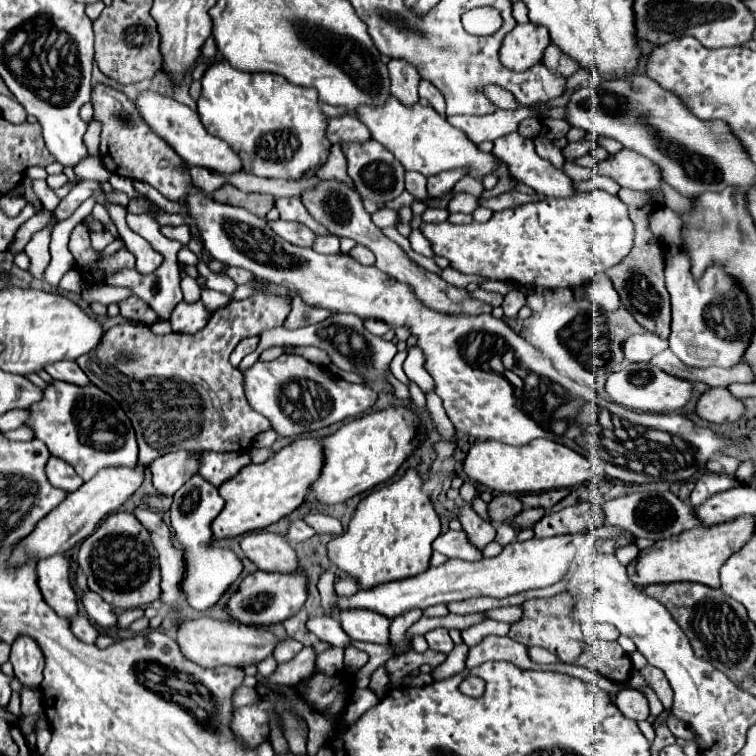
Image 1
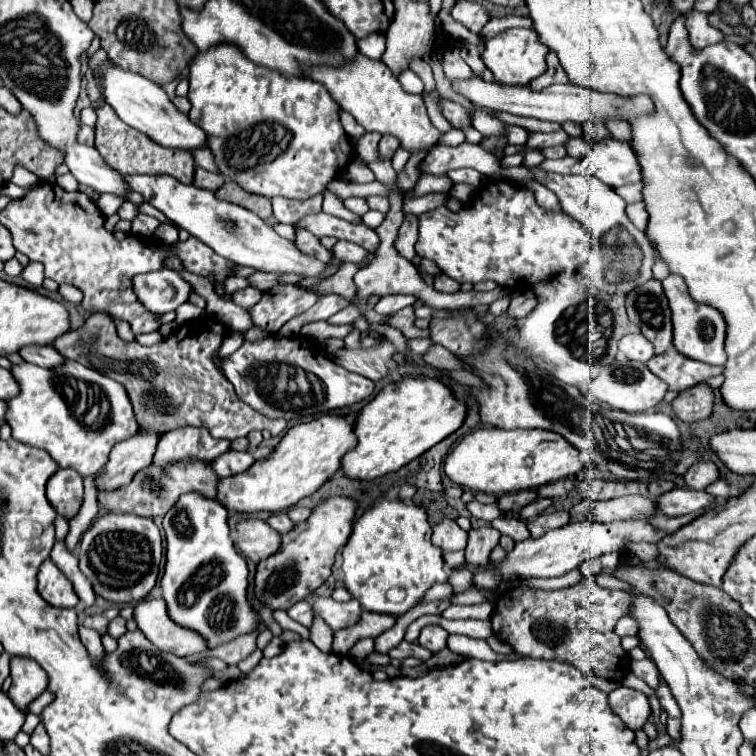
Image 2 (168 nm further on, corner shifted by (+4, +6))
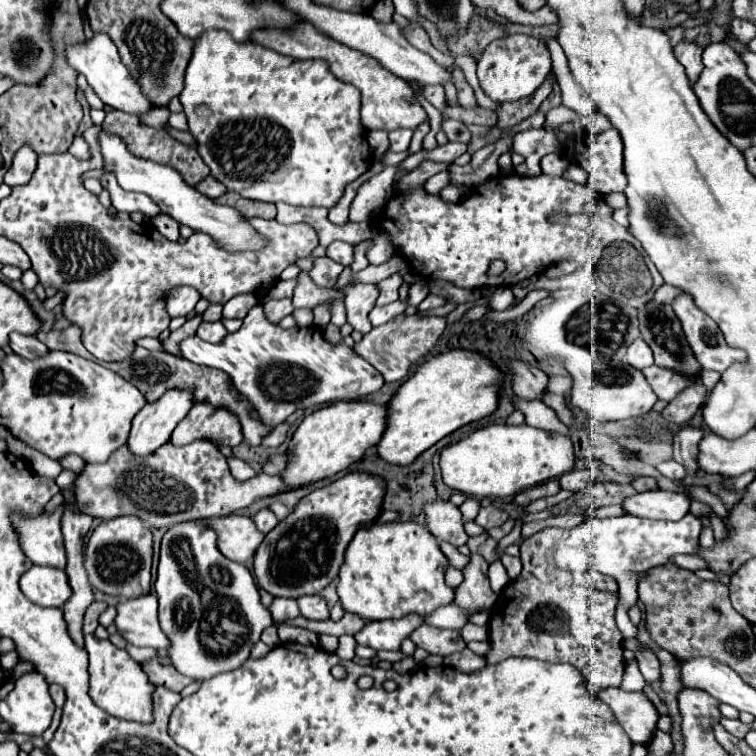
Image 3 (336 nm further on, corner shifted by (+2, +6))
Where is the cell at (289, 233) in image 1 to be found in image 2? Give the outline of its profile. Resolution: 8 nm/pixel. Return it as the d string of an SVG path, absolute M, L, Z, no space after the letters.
M296 229L296 239L294 239L294 243L296 243L298 249L302 249L302 251L308 253L308 255L318 257L318 259L324 261L324 263L330 263L330 261L332 261L328 249L324 249L322 243L320 243L320 239L314 237L312 233L308 233L308 229Z

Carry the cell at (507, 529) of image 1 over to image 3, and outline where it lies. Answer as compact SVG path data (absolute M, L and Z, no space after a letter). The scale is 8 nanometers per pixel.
M502 555L502 565L506 567L506 573L508 577L514 581L518 575L520 575L520 569L522 569L522 563L518 557L510 557L510 555Z

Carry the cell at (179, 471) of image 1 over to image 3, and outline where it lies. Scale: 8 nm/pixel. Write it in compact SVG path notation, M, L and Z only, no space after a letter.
M194 403L190 413L174 429L172 443L186 445L194 439L216 439L224 445L236 447L242 443L244 435L236 413L210 403Z

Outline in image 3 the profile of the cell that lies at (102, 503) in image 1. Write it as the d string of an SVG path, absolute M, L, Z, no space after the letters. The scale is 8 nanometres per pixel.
M188 389L166 391L158 401L146 403L134 421L128 437L128 447L136 455L150 455L160 445L170 441L176 425L188 415L194 405L194 395Z

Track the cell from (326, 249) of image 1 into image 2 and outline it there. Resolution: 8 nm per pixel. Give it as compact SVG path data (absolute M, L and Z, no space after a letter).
M389 294L380 298L374 311L380 315L388 315L388 313L396 313L396 311L412 305L414 301L416 301L416 297L412 297L412 295Z

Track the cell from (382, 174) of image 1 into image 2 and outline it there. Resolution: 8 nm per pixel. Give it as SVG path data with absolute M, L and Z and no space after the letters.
M384 135L384 137L380 139L380 143L378 143L378 153L380 153L382 159L392 159L392 155L396 153L398 147L400 147L400 143L398 143L396 137Z

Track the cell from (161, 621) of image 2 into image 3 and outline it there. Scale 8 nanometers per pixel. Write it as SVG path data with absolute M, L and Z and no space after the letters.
M154 595L120 601L116 605L114 625L136 647L166 649L170 645L158 623L158 601Z

